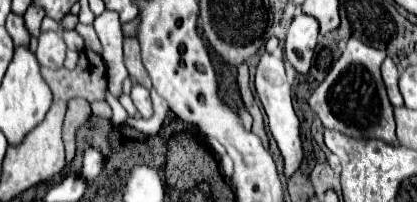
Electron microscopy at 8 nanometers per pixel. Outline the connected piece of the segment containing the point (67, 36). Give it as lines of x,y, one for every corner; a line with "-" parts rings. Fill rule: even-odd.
69,30
64,33
64,40
67,48
81,52
85,49
83,38
74,30

